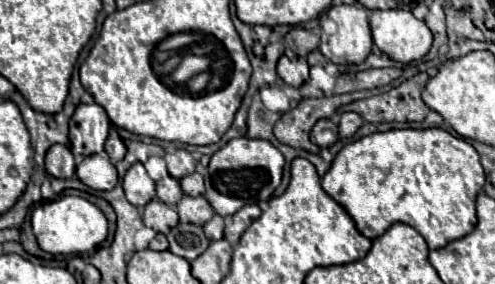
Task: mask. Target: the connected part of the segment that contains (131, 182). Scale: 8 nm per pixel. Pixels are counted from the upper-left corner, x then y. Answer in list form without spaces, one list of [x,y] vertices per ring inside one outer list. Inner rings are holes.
[[[133,163],[123,177],[123,189],[131,205],[143,207],[155,197],[155,181],[147,175],[143,163]]]

